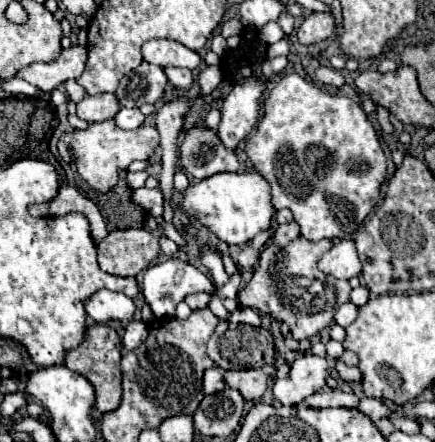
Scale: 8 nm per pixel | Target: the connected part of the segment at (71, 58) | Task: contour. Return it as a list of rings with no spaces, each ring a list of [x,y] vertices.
[[[70,47],[62,49],[60,57],[52,63],[32,63],[16,73],[18,79],[24,79],[42,91],[52,91],[68,79],[76,79],[82,75],[88,59],[86,47]]]

